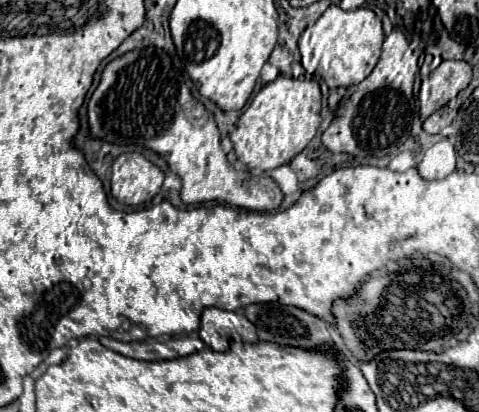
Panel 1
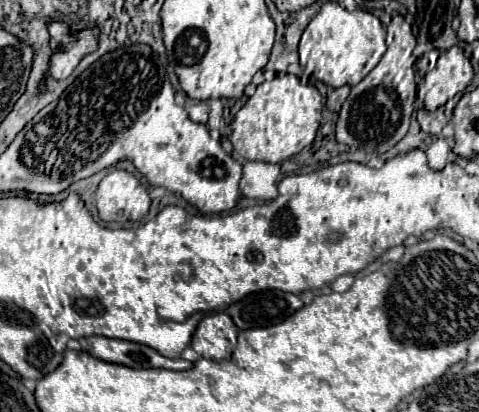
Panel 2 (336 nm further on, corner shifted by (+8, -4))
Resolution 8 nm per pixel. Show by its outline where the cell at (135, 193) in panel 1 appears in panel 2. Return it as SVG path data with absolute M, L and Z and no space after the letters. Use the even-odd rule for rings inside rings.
M114 170L96 190L96 208L104 222L136 222L148 214L150 196L130 172Z

